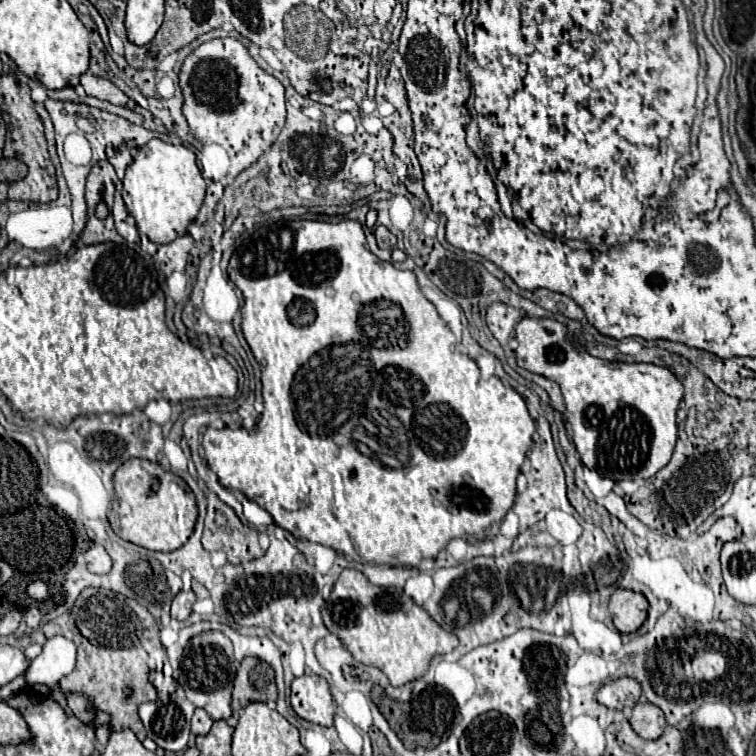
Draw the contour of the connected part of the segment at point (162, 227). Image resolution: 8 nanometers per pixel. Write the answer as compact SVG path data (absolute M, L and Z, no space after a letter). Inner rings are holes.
M152 139L138 149L122 183L122 199L128 213L136 219L138 231L154 243L170 243L178 235L184 235L186 225L198 215L206 193L206 183L196 165L194 151L160 139Z

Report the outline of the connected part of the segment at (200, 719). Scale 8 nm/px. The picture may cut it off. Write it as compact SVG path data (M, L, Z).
M196 709L192 717L192 733L194 735L206 735L212 729L212 719L204 709Z

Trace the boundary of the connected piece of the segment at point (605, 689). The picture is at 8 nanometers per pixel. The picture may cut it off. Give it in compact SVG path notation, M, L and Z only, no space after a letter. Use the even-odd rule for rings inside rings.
M620 677L614 679L606 685L602 685L596 693L596 699L606 705L608 709L624 709L624 707L634 707L636 701L642 697L640 683L630 679L630 677Z

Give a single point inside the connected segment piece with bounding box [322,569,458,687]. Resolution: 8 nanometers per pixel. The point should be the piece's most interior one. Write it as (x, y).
(381, 626)

